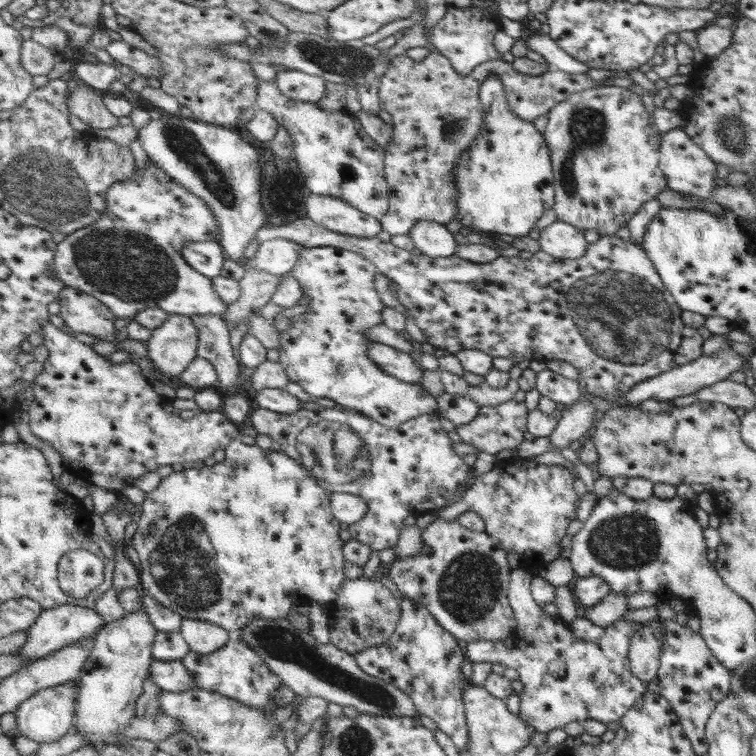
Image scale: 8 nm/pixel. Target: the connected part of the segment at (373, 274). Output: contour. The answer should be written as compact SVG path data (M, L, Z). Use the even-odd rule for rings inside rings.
M306 247L292 274L301 282L306 296L309 296L309 310L293 318L293 325L281 333L280 361L286 367L292 381L300 384L310 395L330 398L348 410L365 414L388 428L398 428L402 424L438 412L436 396L421 387L419 383L409 383L388 374L371 357L372 340L367 331L384 324L382 312L386 303L376 290L376 279L380 269L369 257L361 253L336 247Z

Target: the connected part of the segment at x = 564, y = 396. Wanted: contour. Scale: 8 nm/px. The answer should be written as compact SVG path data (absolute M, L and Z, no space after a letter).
M548 368L536 373L535 389L542 397L565 405L576 403L582 396L578 381L570 380Z

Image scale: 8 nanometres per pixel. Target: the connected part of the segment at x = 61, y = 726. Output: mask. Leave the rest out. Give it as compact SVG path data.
M72 681L37 692L15 712L22 734L40 744L57 741L68 735L75 728L78 705L75 702L78 696L77 686Z

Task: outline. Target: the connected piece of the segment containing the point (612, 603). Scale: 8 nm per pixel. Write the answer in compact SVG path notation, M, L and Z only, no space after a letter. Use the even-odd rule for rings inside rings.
M610 591L598 604L583 609L582 616L602 629L618 623L628 613L627 594Z

